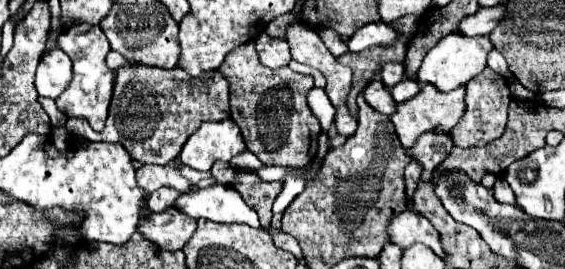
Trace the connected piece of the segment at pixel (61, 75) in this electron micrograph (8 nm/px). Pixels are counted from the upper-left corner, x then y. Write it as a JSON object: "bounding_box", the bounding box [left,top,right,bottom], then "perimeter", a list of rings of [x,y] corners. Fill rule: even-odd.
{"bounding_box":[36,46,72,98],"perimeter":[[[56,46],[50,54],[40,60],[36,72],[36,90],[40,96],[56,98],[60,90],[68,88],[72,78],[72,62],[70,58]]]}

